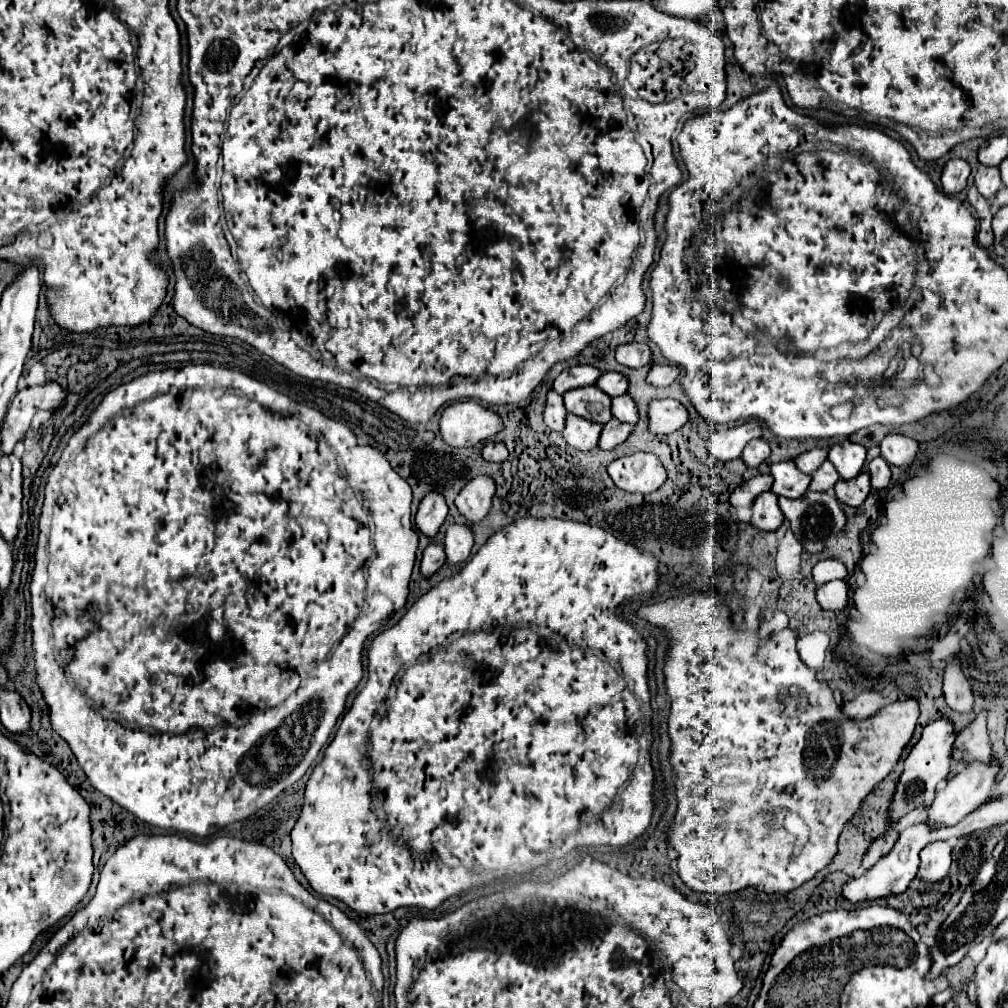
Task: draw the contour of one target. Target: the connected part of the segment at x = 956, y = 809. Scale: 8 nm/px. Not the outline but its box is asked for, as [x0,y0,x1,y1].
[927,760,1001,828]

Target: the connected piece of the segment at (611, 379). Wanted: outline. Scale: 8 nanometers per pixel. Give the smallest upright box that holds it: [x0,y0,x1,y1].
[597,372,629,398]

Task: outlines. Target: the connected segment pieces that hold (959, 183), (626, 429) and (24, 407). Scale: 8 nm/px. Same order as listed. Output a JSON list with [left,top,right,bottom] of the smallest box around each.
[[941,160,971,196],[599,418,633,450],[1,382,65,454]]

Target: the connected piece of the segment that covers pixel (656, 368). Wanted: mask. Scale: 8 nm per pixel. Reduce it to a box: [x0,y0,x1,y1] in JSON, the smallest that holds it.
[649,364,679,386]

